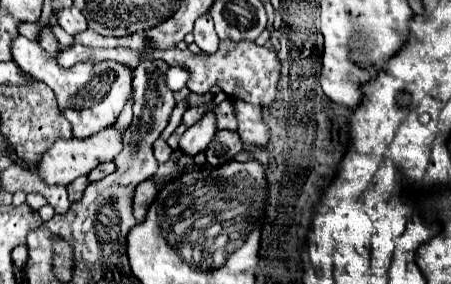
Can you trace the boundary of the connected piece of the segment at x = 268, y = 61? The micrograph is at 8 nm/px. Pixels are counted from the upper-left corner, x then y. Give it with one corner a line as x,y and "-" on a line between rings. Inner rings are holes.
221,41
219,49
213,55
207,53
191,53
189,49
167,49
167,51
155,51
151,55
155,59
163,59
171,65
181,65
191,71
191,79
187,83
189,91
193,93
205,93
211,87
221,87
221,91
227,93
231,101
245,101
251,105
271,105
279,97
279,81
281,81
281,61
275,53
275,49
259,47
255,43
231,43

